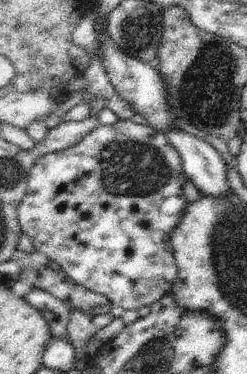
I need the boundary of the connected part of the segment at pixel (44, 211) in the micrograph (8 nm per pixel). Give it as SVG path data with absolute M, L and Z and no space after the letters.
M118 119L115 124L98 126L82 143L43 157L30 174L29 195L21 205L21 224L25 233L29 235L36 249L51 257L60 264L78 284L86 286L92 291L108 296L111 303L128 309L142 309L153 306L167 293L173 291L174 284L179 278L179 265L177 262L176 248L173 244L173 235L179 225L182 225L189 209L186 198L186 183L189 175L185 170L184 158L177 146L173 144L166 132L160 131L150 124L138 124L132 120Z

